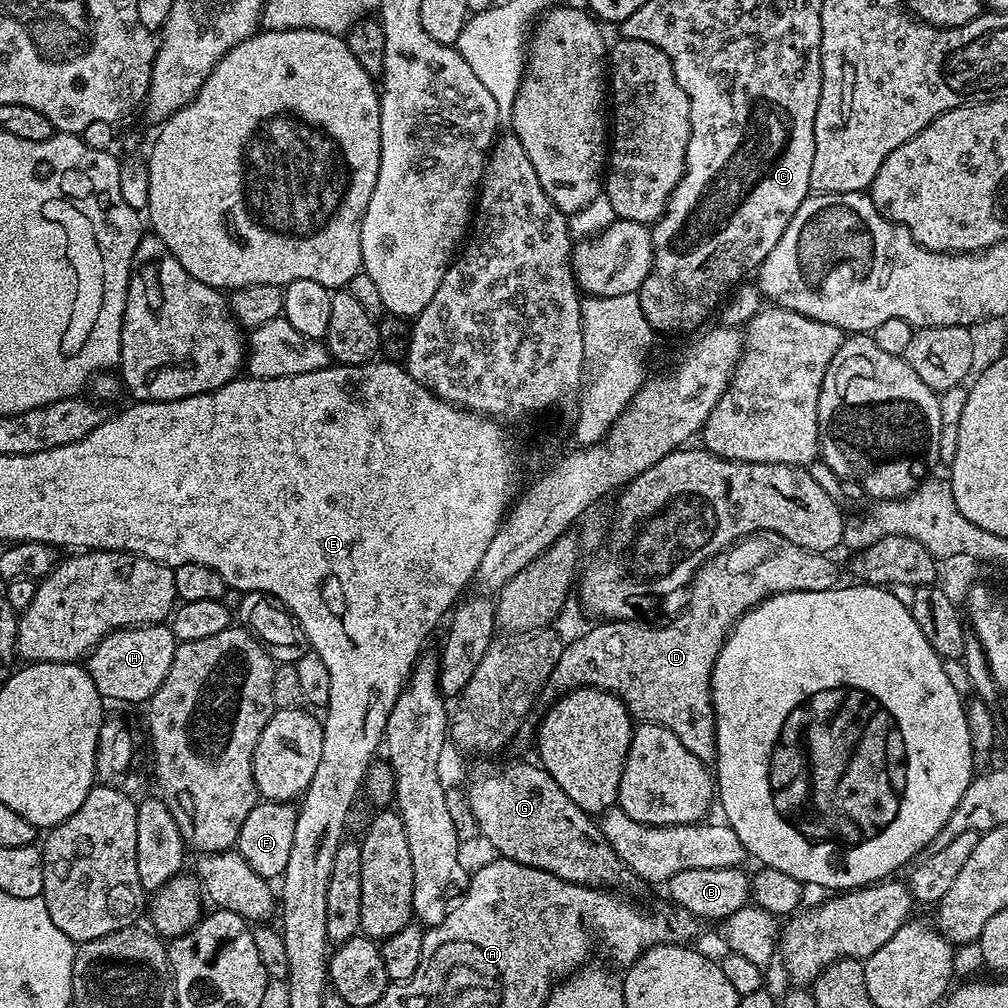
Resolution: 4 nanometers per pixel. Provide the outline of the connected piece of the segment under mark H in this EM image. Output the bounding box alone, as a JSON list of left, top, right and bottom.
[86,623,178,705]

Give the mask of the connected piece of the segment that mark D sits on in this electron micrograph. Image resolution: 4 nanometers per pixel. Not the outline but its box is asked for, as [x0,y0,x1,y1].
[538,532,841,762]

